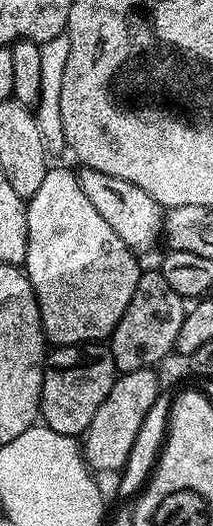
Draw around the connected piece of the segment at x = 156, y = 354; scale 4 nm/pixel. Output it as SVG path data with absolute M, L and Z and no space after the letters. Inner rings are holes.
M145 269L134 288L134 296L130 296L130 304L122 320L118 320L110 336L110 349L117 371L124 374L159 367L165 356L176 349L178 331L182 328L185 313L186 299L166 284L166 276L162 276L159 269Z

